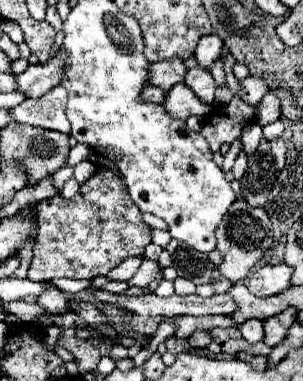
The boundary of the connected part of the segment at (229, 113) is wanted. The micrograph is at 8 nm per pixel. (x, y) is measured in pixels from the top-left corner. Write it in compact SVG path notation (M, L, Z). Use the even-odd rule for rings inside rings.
M233 96L231 102L225 108L223 118L209 118L203 124L201 134L207 138L211 152L217 152L221 144L231 144L241 138L241 130L245 124L253 122L257 114L257 108L247 104L241 96Z

